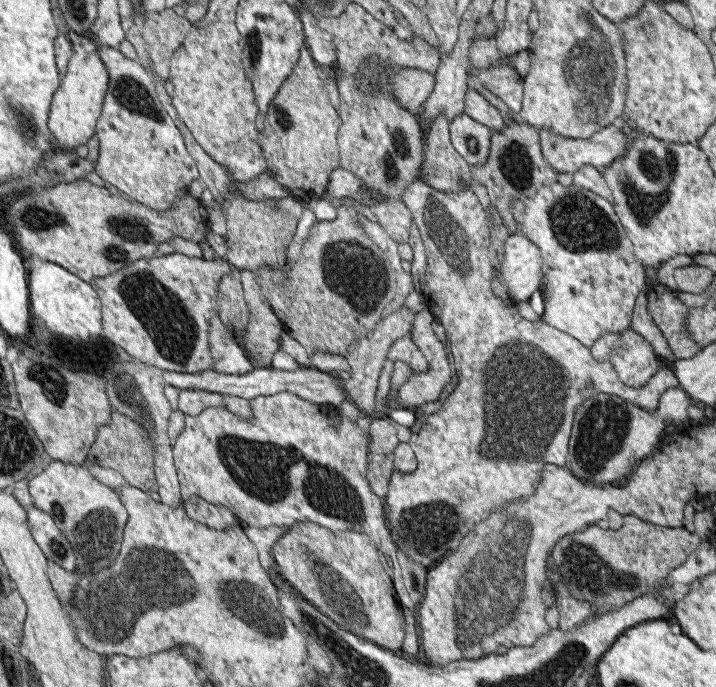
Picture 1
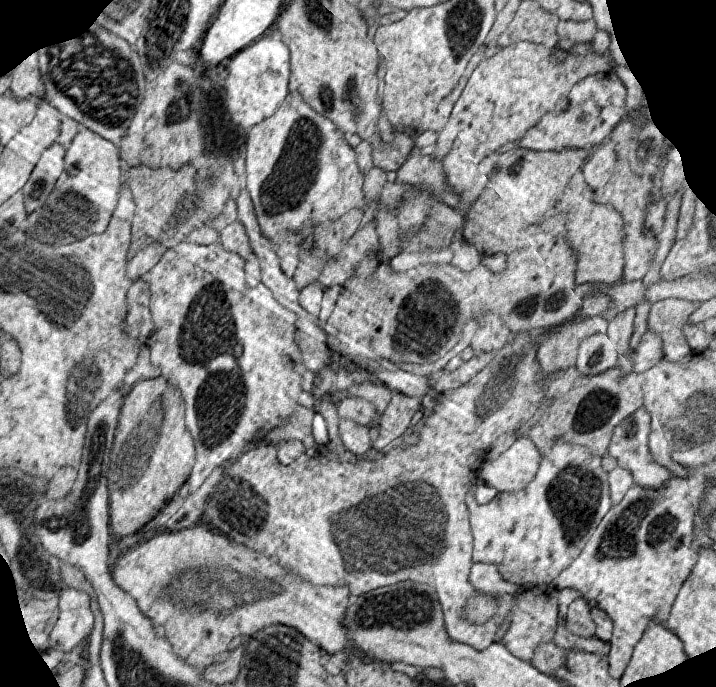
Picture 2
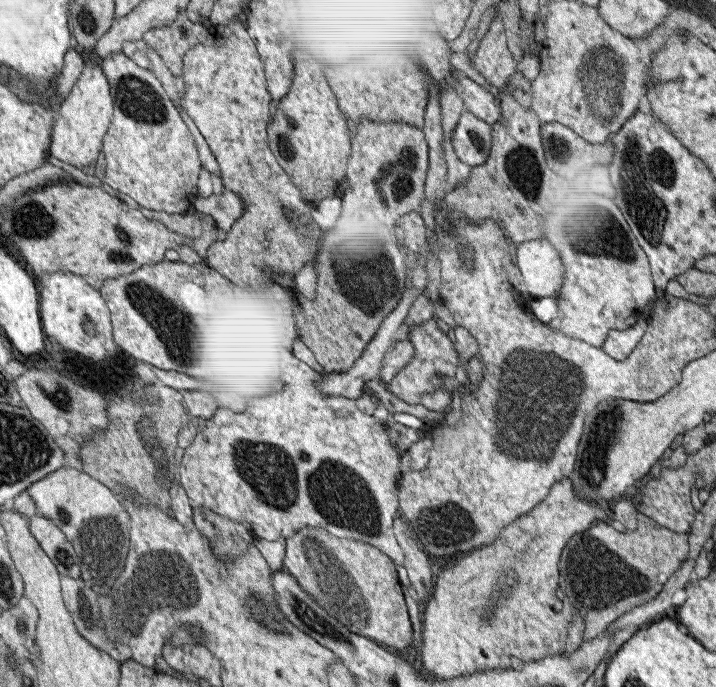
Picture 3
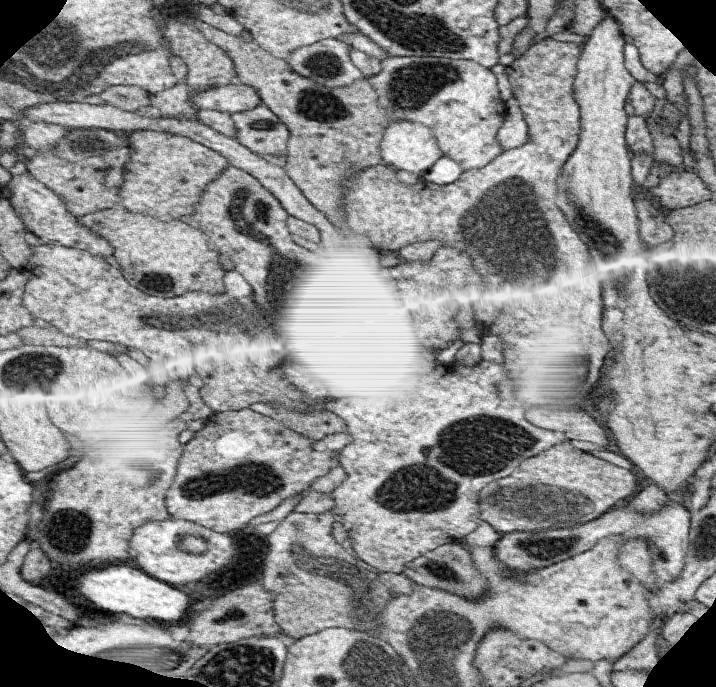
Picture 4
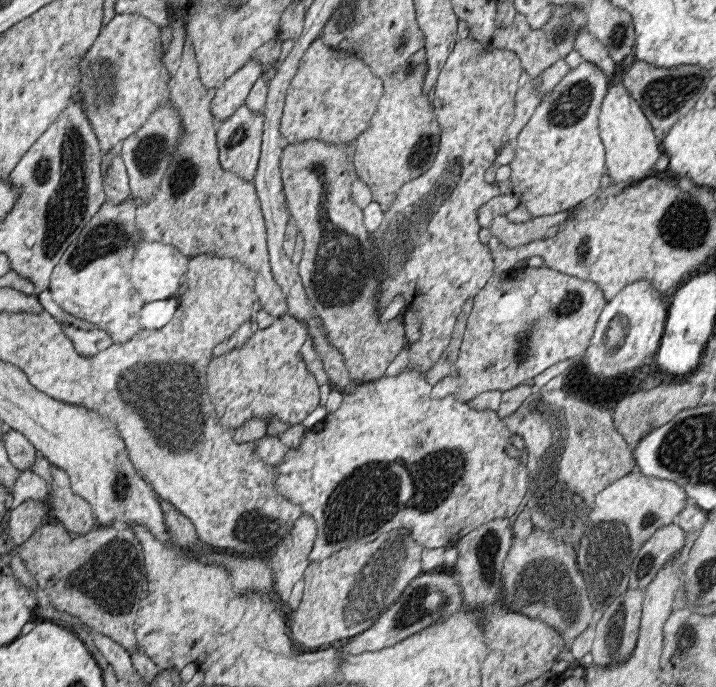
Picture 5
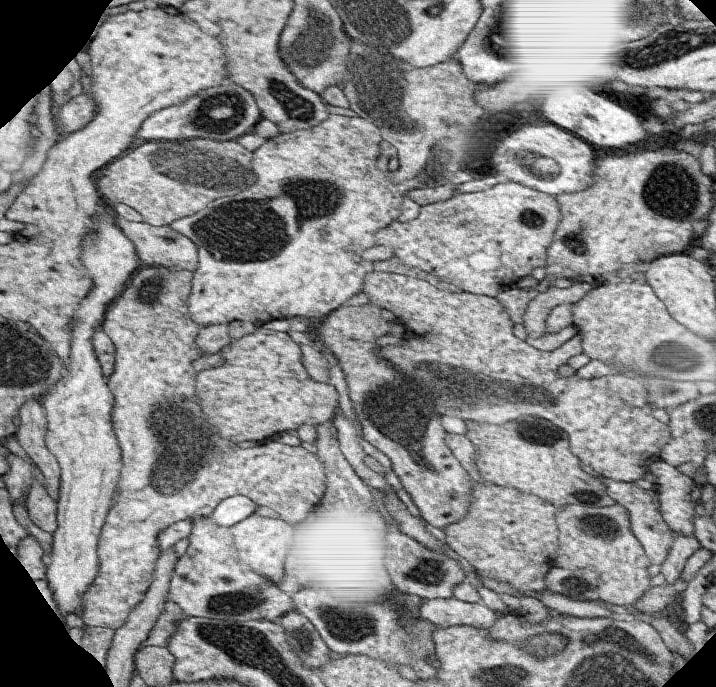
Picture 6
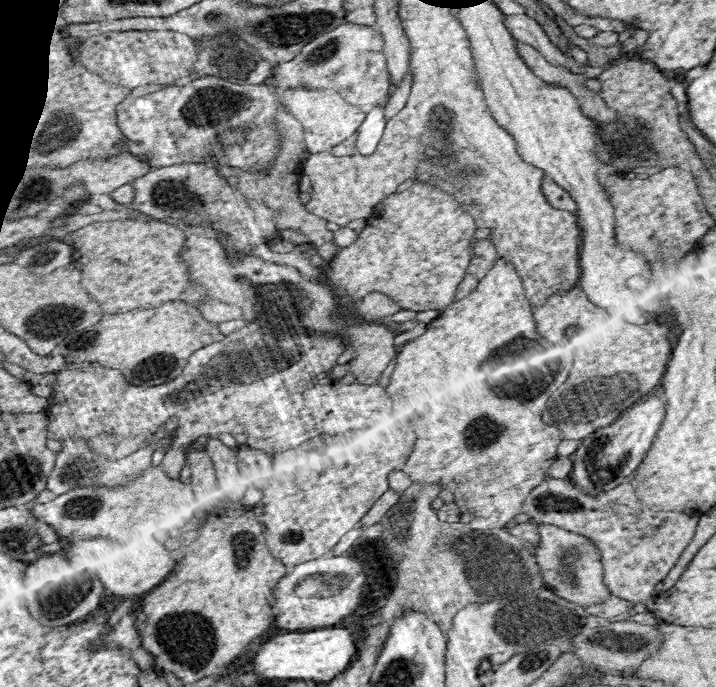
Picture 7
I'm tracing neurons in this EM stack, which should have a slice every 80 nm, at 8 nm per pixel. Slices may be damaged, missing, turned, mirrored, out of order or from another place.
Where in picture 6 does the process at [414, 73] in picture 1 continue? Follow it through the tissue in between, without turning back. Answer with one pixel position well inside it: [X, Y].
[503, 535]

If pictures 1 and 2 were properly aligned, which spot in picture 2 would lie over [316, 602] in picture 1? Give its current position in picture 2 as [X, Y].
[116, 437]

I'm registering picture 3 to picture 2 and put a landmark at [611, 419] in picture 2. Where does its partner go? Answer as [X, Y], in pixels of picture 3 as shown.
[535, 158]

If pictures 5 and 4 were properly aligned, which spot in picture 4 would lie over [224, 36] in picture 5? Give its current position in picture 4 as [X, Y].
[189, 53]

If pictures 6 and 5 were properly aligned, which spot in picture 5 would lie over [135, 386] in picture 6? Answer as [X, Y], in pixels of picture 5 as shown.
[171, 474]

